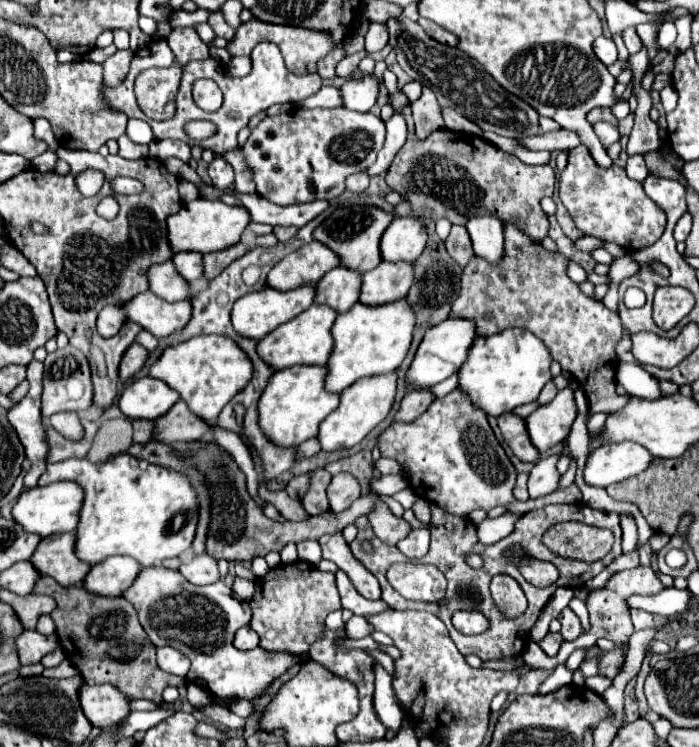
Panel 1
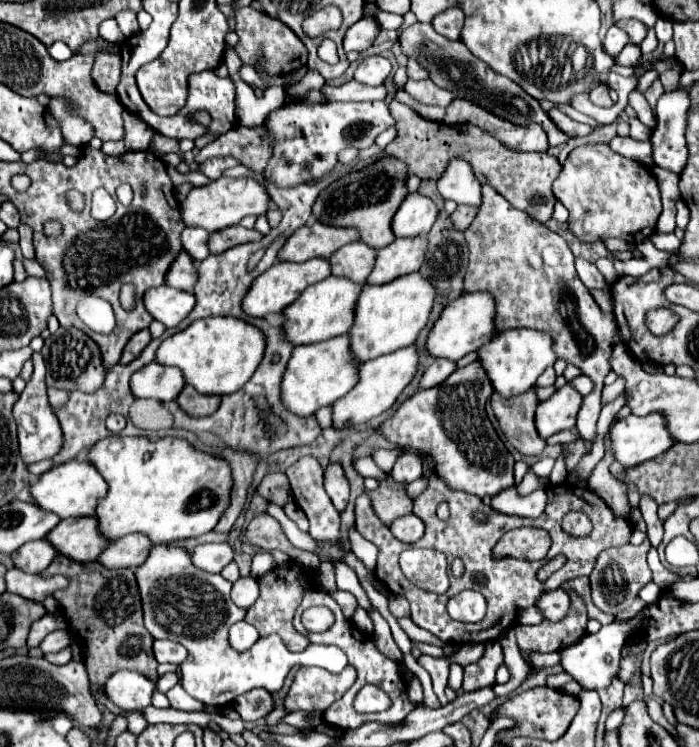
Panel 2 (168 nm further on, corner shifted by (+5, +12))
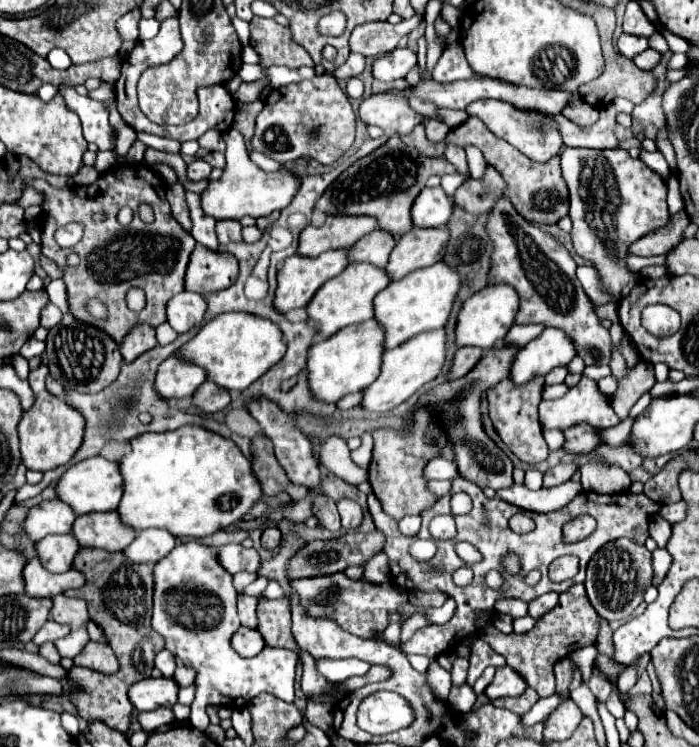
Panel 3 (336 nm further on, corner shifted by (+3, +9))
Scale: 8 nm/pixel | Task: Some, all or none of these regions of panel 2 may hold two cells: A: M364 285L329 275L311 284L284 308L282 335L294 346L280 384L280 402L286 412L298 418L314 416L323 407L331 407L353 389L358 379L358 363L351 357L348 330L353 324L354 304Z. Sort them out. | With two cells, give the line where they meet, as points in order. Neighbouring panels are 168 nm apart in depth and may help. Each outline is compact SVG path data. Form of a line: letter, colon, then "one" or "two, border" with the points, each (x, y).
A: two, border (347, 334), (342, 333), (320, 342), (294, 346)

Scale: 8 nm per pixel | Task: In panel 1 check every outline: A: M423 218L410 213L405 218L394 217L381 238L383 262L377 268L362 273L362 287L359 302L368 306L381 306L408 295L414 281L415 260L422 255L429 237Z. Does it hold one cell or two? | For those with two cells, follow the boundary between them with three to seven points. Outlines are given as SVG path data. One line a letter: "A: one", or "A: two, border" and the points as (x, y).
A: two, border (383, 261), (404, 260), (414, 262)

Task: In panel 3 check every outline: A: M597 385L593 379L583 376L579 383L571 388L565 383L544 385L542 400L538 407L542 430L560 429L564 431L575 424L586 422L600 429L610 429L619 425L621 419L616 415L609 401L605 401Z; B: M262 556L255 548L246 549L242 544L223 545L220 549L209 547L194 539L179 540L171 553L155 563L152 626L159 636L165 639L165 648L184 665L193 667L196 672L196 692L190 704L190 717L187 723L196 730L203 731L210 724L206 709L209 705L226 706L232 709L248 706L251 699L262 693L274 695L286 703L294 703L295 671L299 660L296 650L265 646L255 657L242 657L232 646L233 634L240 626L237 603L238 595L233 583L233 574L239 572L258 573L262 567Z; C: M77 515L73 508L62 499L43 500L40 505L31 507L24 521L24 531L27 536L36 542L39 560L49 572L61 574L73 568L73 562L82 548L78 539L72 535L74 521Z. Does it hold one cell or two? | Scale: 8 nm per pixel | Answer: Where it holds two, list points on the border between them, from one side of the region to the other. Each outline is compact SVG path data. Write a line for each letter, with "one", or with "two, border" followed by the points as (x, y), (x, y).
A: two, border (570, 388), (559, 397), (542, 400)
B: two, border (219, 549), (217, 551), (218, 560), (232, 574)
C: two, border (71, 532), (46, 534), (36, 542)

